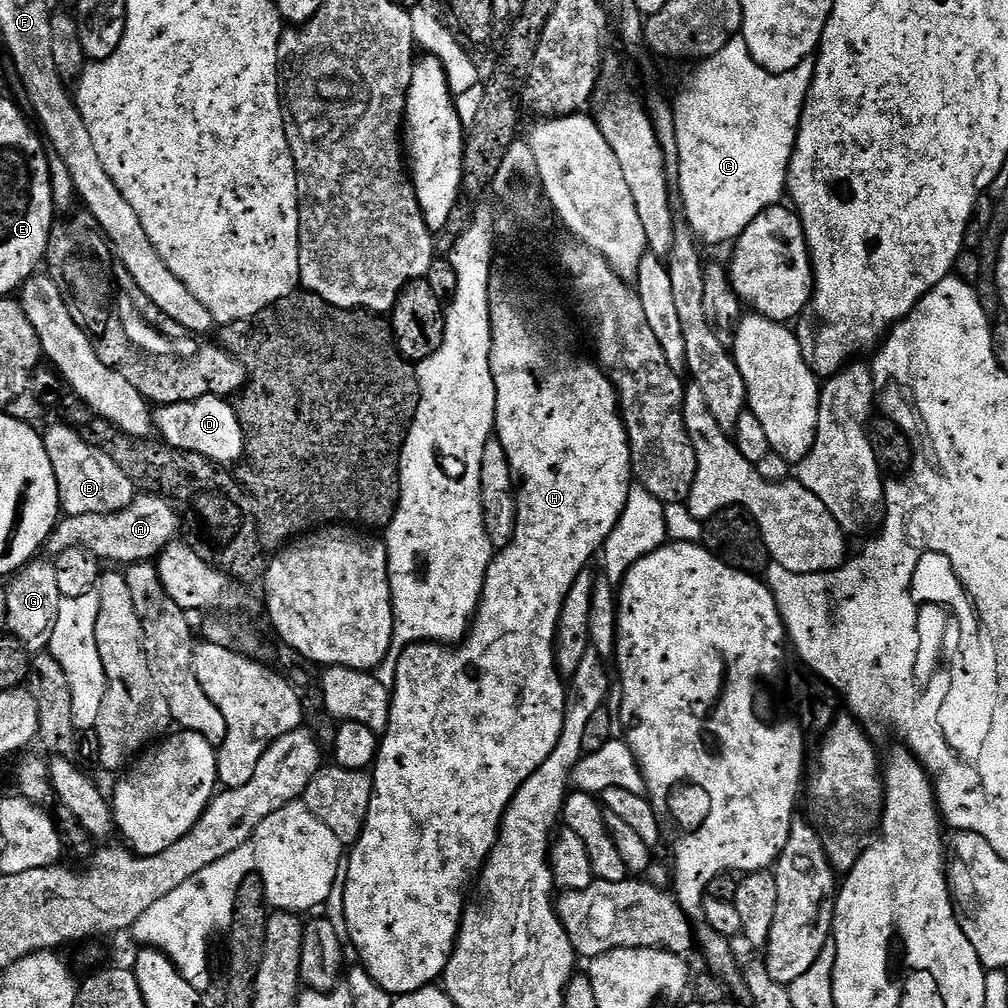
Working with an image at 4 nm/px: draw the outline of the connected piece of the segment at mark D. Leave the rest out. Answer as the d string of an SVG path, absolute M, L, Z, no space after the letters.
M209 395L192 403L161 405L153 413L153 425L157 433L162 434L163 443L167 447L177 448L178 451L191 450L194 454L205 456L216 466L232 466L245 459L246 449L244 426L240 422L237 409L228 404L227 399Z

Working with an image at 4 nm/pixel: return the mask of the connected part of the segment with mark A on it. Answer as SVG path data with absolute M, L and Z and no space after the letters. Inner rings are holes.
M145 491L133 496L132 501L122 510L106 514L65 515L57 523L46 545L49 557L57 558L71 548L84 549L100 562L113 560L116 566L131 566L155 561L156 555L163 553L177 539L176 531L182 528L182 516L172 500ZM172 540L172 541L171 541ZM124 564L124 565L120 565Z

